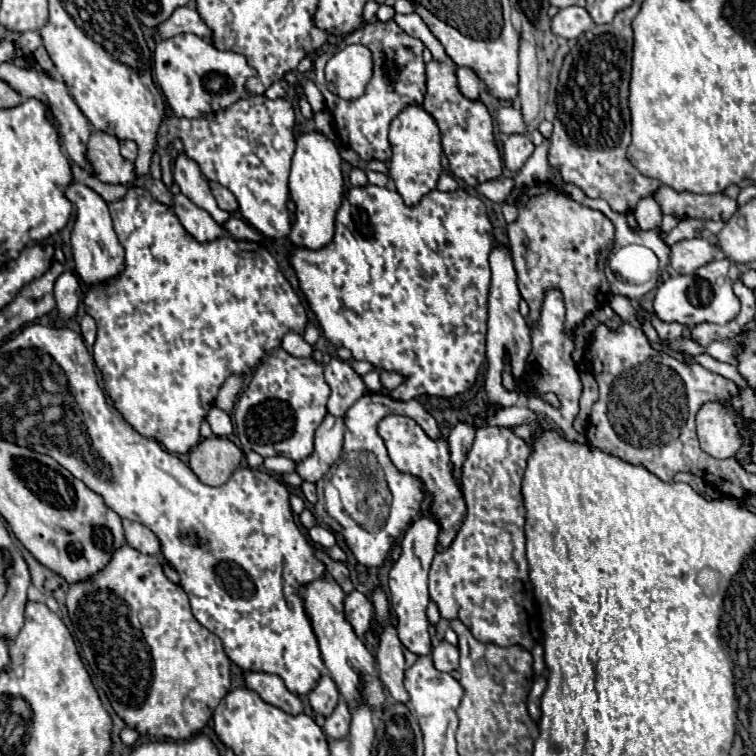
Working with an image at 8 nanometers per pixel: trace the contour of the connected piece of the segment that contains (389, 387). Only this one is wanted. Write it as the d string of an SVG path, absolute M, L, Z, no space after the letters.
M380 372L380 382L382 382L382 394L390 394L398 384L402 384L402 376L396 372Z

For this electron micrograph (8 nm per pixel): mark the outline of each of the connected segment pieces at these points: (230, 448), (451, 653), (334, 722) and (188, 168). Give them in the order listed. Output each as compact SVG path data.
M206 438L188 454L188 466L208 486L224 484L238 468L242 452L228 438Z
M446 640L440 642L434 652L432 652L432 660L434 660L434 666L436 670L440 672L452 672L458 668L458 648L448 644Z
M344 700L338 702L336 710L332 712L332 716L326 718L326 724L324 724L324 732L334 738L334 740L340 740L340 738L346 738L348 732L350 732L350 720L352 720L352 712L348 710L348 706L344 704Z
M180 152L178 158L174 160L174 180L180 186L182 194L186 194L196 206L204 208L218 224L224 224L224 220L230 214L218 208L218 204L210 192L208 180L204 178L198 162L188 158L186 152Z

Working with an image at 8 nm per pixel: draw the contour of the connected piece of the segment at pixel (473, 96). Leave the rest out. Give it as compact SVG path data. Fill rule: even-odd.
M458 68L460 92L470 100L480 100L480 78L472 68Z

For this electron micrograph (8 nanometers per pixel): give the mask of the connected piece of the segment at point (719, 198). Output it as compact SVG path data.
M662 186L654 200L662 206L664 214L674 214L678 218L710 218L710 220L728 220L736 210L738 202L724 194L694 194L678 192L670 186Z

